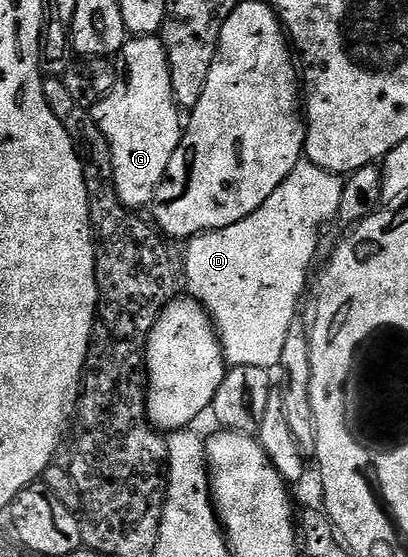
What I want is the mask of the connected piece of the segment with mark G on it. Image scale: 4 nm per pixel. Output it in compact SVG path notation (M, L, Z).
M140 35L127 38L120 52L120 74L105 99L92 108L94 123L102 130L114 162L112 178L120 201L131 209L149 208L166 177L166 170L182 139L184 119L174 101L172 77L161 38Z

